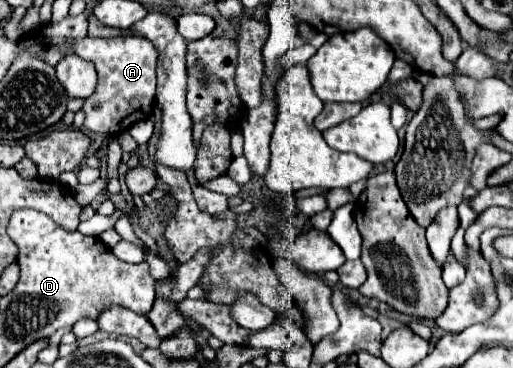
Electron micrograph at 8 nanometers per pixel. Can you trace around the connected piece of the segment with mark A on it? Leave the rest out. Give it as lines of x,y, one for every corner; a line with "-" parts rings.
130,35
130,37
82,37
67,41
60,49
74,47
74,53
92,61
98,71
98,87
92,97
84,103
84,127
94,133
108,133
108,135
120,135
126,131
132,123
146,119
150,115
154,105
154,93
156,93
156,49
154,45
142,37
142,35

